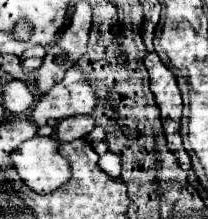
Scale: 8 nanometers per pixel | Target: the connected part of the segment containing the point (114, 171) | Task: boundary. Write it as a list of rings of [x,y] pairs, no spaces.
[[[106,152],[104,156],[100,156],[98,166],[100,166],[108,176],[114,176],[114,178],[120,176],[120,158],[118,158],[116,154],[112,154],[112,152]]]

